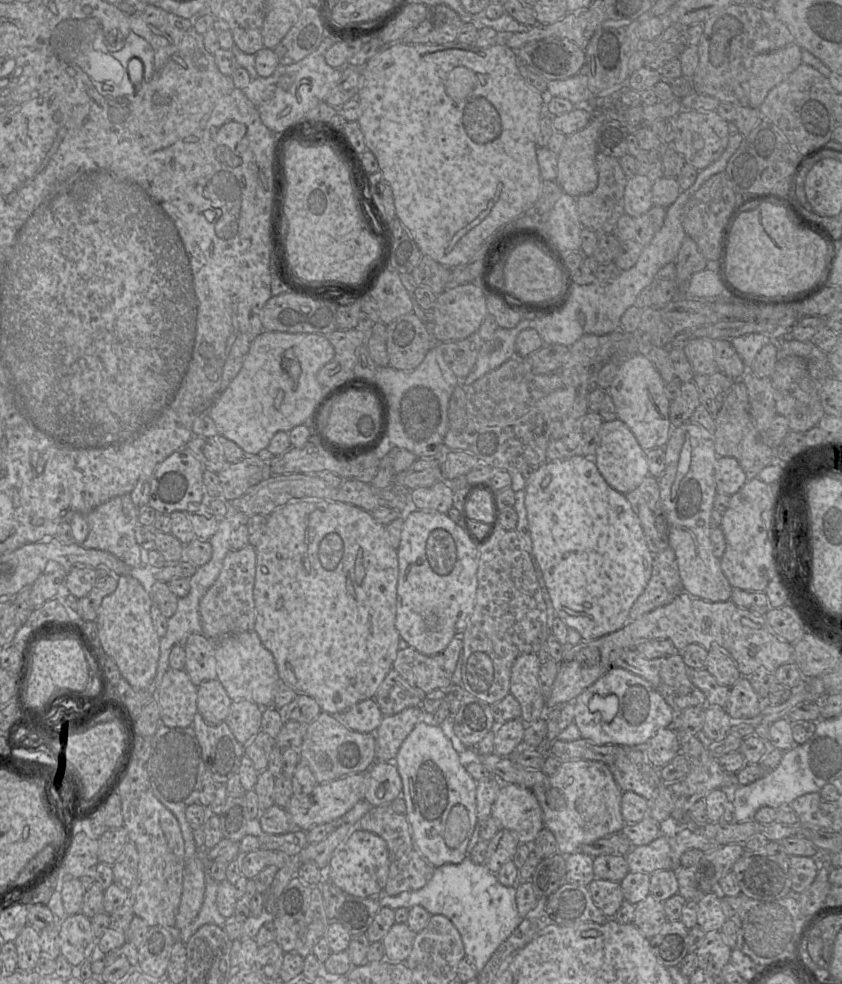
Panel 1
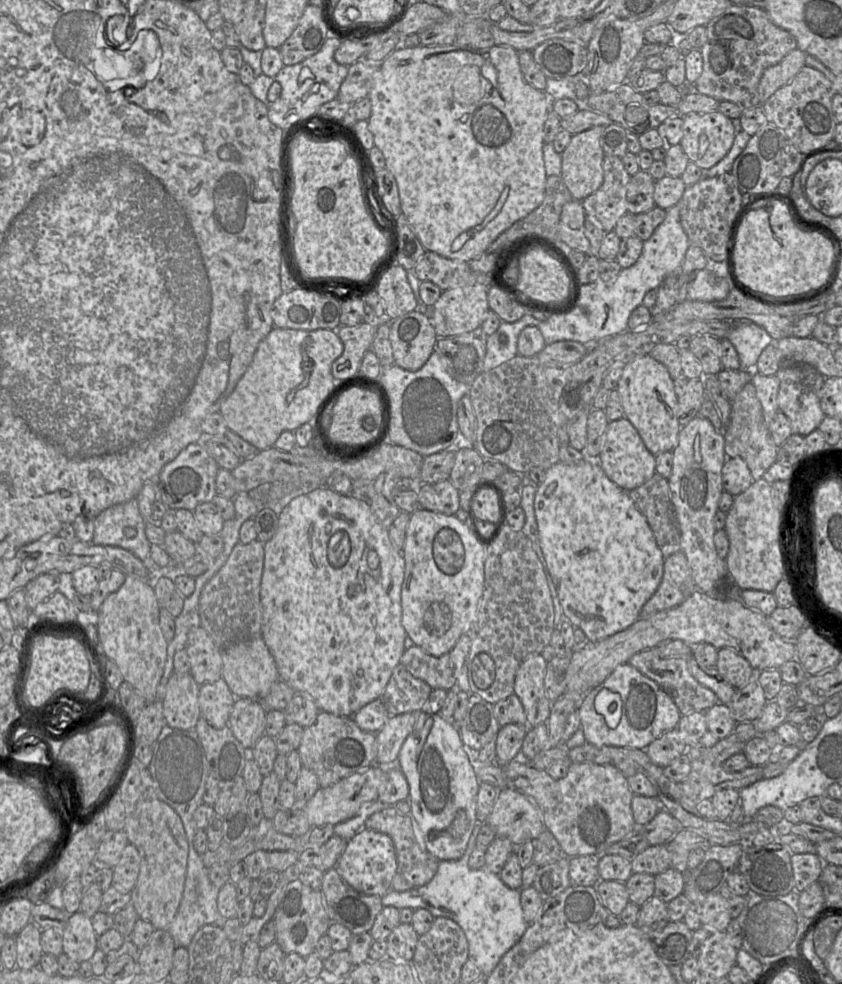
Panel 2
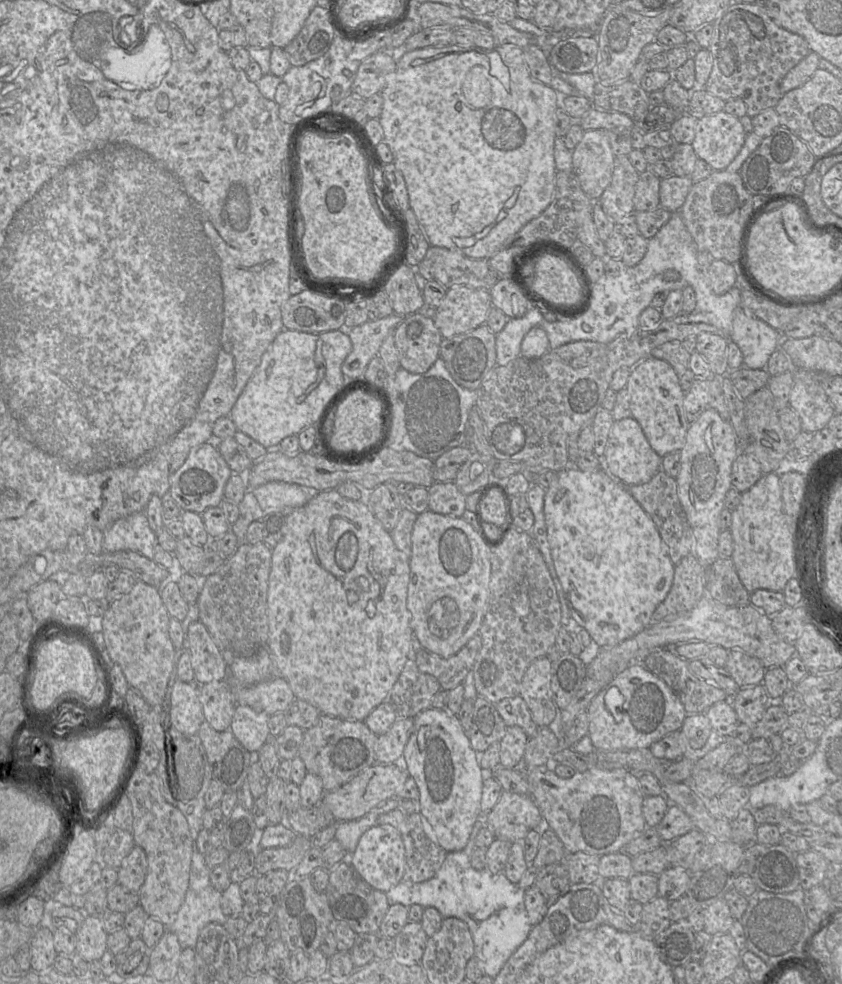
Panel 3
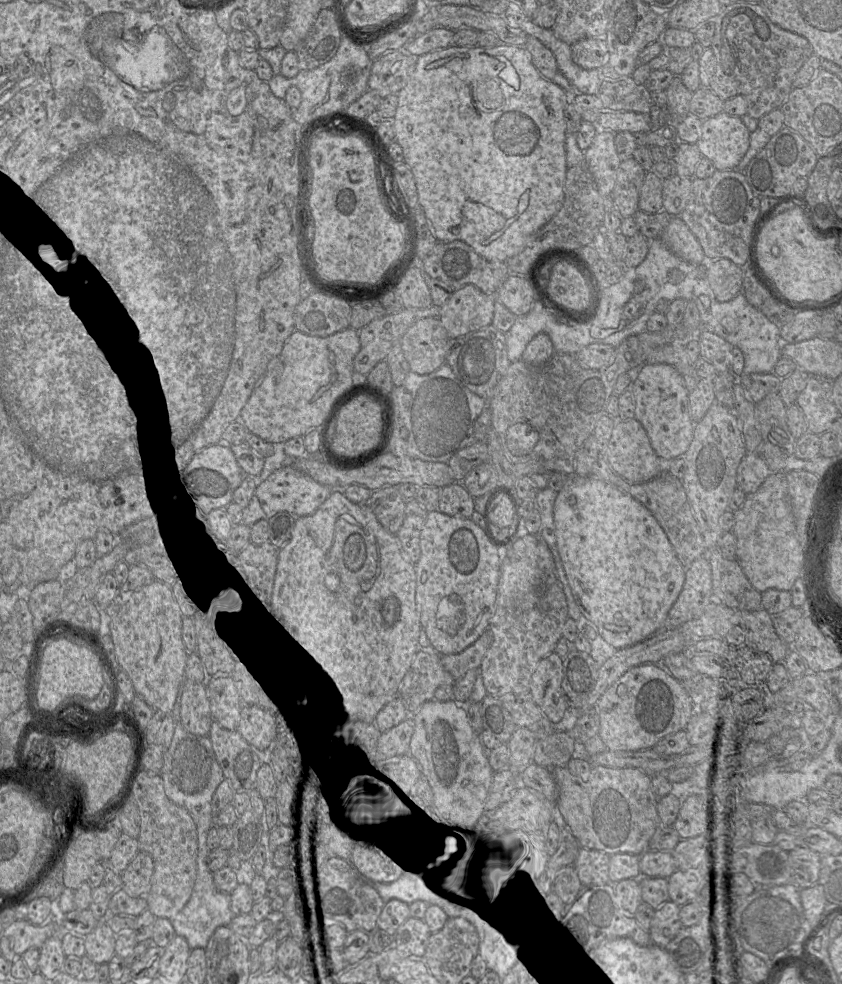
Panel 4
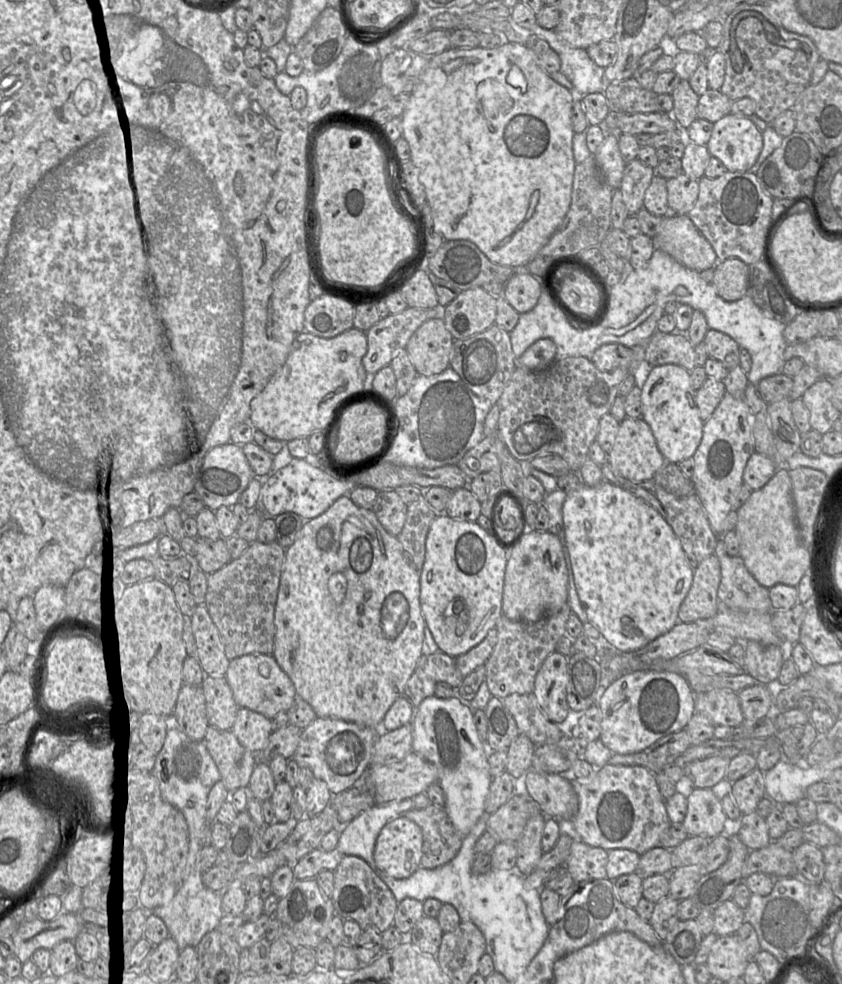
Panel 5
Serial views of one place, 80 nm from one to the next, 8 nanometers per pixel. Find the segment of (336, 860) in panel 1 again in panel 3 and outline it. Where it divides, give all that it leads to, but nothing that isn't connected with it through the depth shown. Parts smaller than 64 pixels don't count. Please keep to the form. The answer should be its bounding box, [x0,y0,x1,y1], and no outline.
[347,824,405,892]

